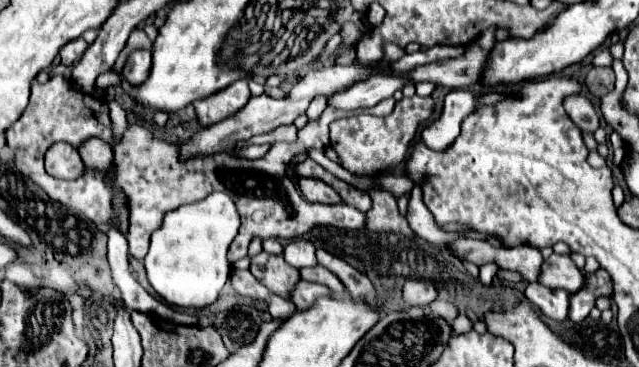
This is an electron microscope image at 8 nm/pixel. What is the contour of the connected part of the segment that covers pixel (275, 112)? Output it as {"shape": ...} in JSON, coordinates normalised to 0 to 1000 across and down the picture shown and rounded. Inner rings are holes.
{"shape":[[[552,166],[549,177],[543,183],[505,183],[505,188],[496,188],[496,193],[484,193],[455,248],[452,248],[452,264],[446,270],[427,270],[421,259],[405,259],[405,264],[393,264],[390,281],[371,302],[368,313],[355,319],[352,330],[346,335],[336,335],[324,351],[315,351],[308,357],[299,379],[280,390],[280,433],[290,439],[290,433],[302,433],[305,422],[336,422],[336,417],[346,417],[346,411],[365,411],[371,401],[374,384],[387,384],[393,379],[396,368],[408,368],[408,362],[418,362],[437,341],[446,341],[446,335],[459,335],[471,308],[480,302],[487,270],[493,259],[521,259],[521,248],[540,237],[540,232],[549,232],[556,221],[565,221],[565,215],[574,215],[581,210],[577,188],[574,188],[574,172],[562,172],[562,166]]]}

